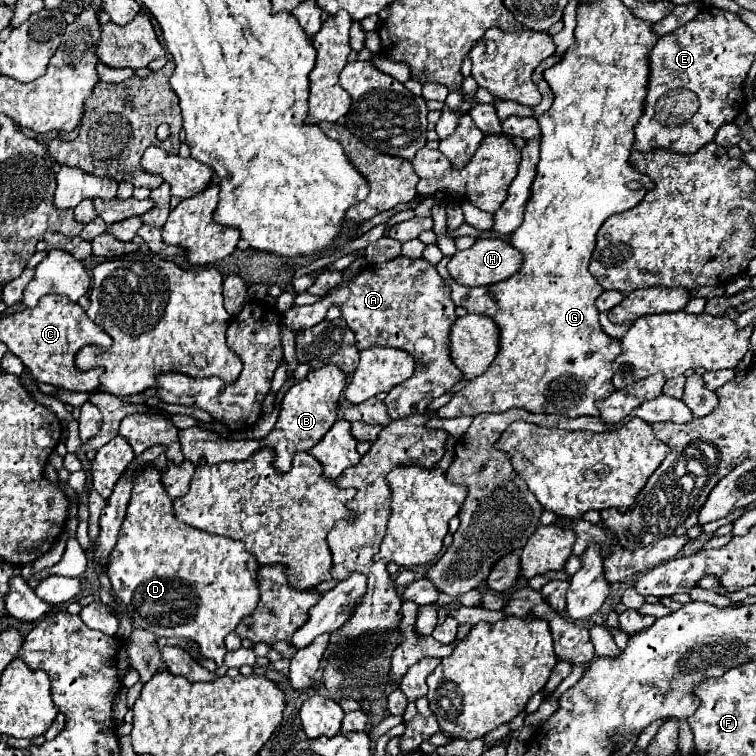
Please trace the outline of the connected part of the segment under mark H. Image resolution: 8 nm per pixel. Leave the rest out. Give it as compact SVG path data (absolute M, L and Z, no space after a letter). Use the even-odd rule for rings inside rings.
M480 237L476 239L476 243L470 249L464 251L456 251L452 255L452 259L448 261L446 269L450 273L450 277L466 287L486 287L486 285L494 285L498 281L504 281L506 277L514 275L520 269L522 263L522 255L504 239L498 237Z

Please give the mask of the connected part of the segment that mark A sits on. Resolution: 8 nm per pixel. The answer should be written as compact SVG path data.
M400 255L384 263L366 265L352 281L332 289L314 305L292 307L282 313L282 323L294 333L306 331L318 325L332 305L340 307L342 317L354 331L356 347L360 351L372 345L382 345L404 349L416 359L414 375L396 385L384 399L394 421L410 417L414 413L424 413L432 399L444 395L460 381L462 373L456 369L448 353L448 333L452 323L456 321L456 305L450 299L450 289L444 285L436 267L426 259L408 259Z

